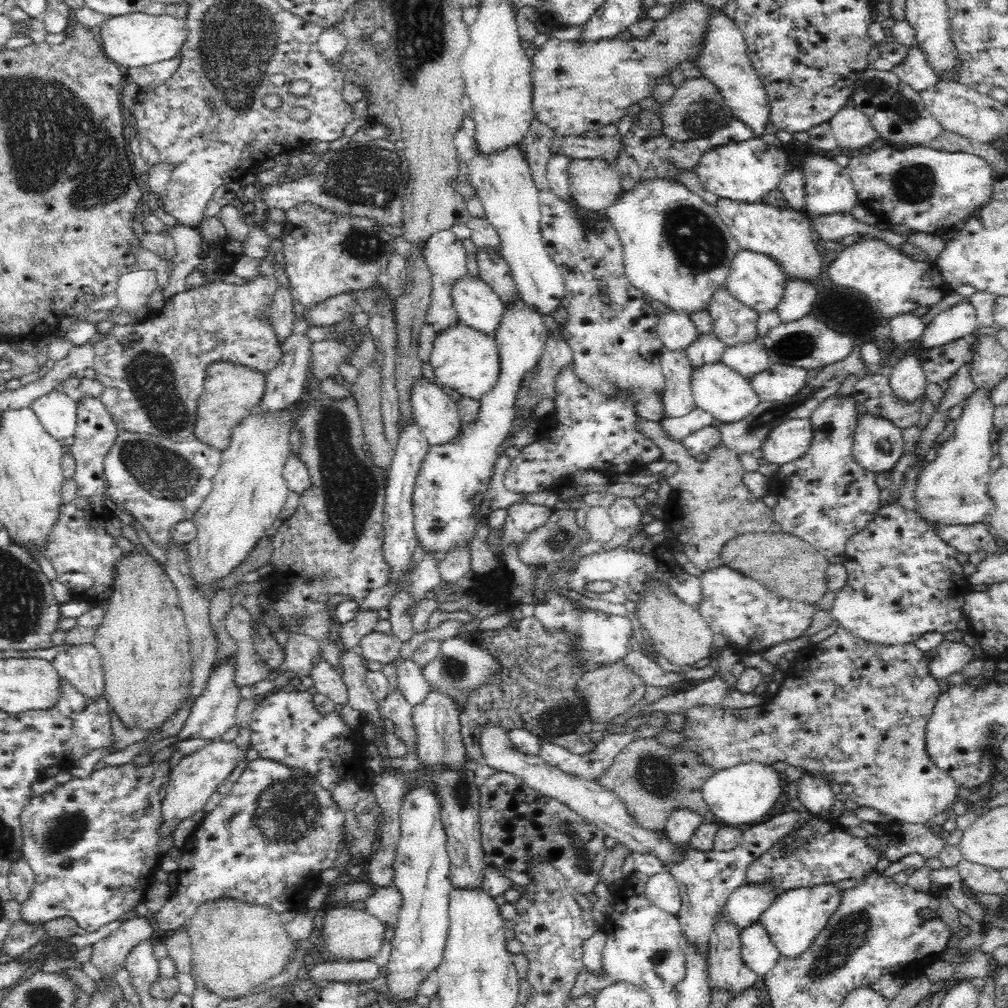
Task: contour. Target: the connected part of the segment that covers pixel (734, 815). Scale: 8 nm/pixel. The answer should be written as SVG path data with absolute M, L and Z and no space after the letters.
M747 762L732 768L718 770L706 779L701 786L701 793L710 812L728 826L749 826L761 823L766 812L776 804L782 794L782 780L772 765L761 762Z

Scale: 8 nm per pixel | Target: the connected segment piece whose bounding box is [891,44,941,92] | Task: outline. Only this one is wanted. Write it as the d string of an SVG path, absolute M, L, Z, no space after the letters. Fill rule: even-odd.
M918 44L909 47L906 58L901 64L894 66L891 72L916 92L935 86L941 80L941 77L930 67L926 53Z

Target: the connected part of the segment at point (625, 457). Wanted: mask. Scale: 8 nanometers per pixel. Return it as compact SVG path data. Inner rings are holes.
M573 363L567 364L556 375L556 390L559 392L555 398L555 414L553 430L542 428L537 434L538 440L520 449L520 454L511 460L510 466L506 469L504 485L507 490L514 493L529 494L551 490L551 485L556 487L561 483L570 484L570 476L575 470L595 470L613 478L621 473L634 474L642 470L648 463L656 460L663 460L662 449L642 431L636 429L636 422L643 418L636 413L636 407L626 393L615 395L604 395L600 389L590 387L580 381L580 377L574 373Z

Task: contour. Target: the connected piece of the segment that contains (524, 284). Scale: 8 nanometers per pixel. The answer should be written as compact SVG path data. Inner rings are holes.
M467 116L463 118L453 142L459 153L459 160L465 167L464 174L471 180L471 184L473 184L473 188L475 188L475 192L483 204L485 216L499 234L501 255L510 267L520 299L536 309L540 315L550 315L552 311L564 304L566 289L564 289L564 277L559 266L551 259L541 237L539 190L532 180L529 162L522 154L522 145L508 146L508 148L504 148L500 152L494 152L494 154L483 154L475 150L476 122Z

